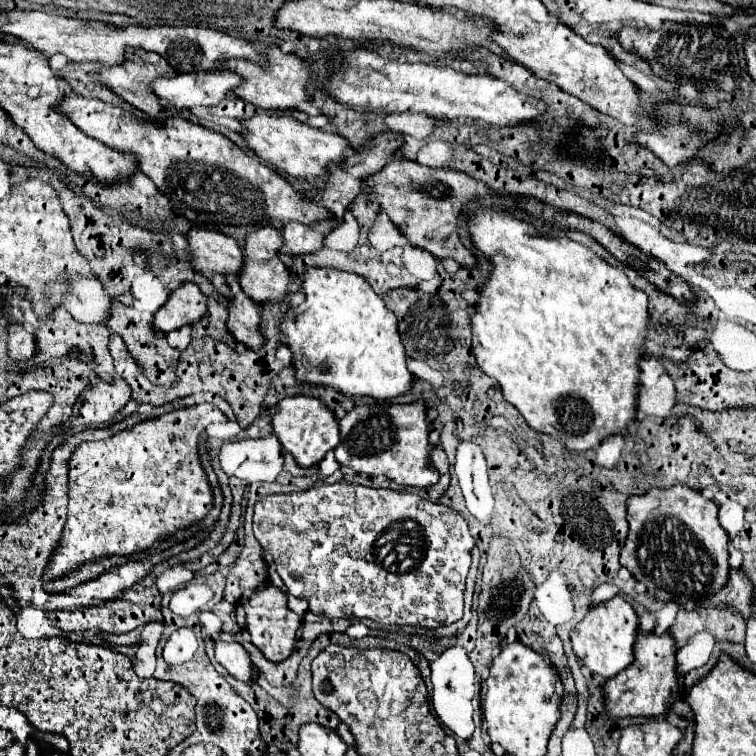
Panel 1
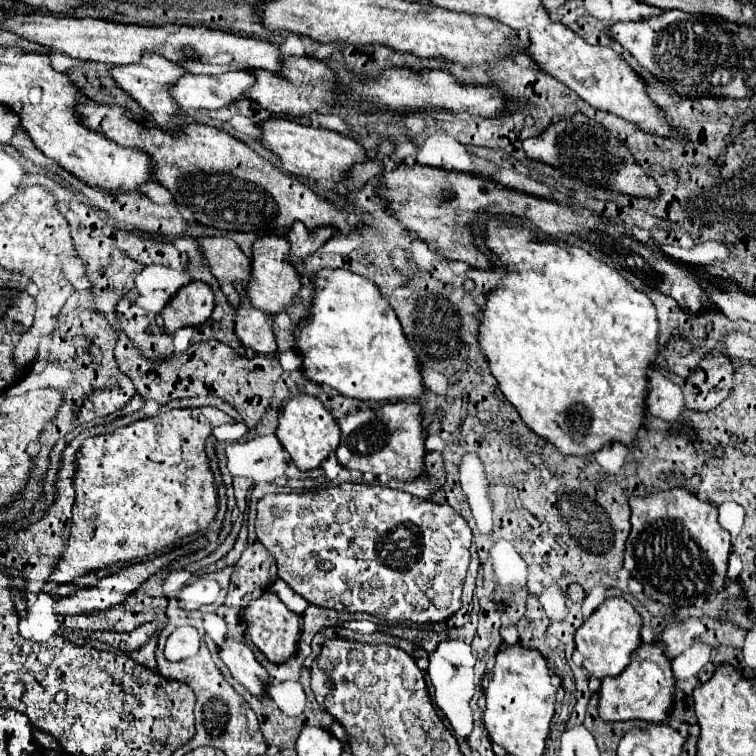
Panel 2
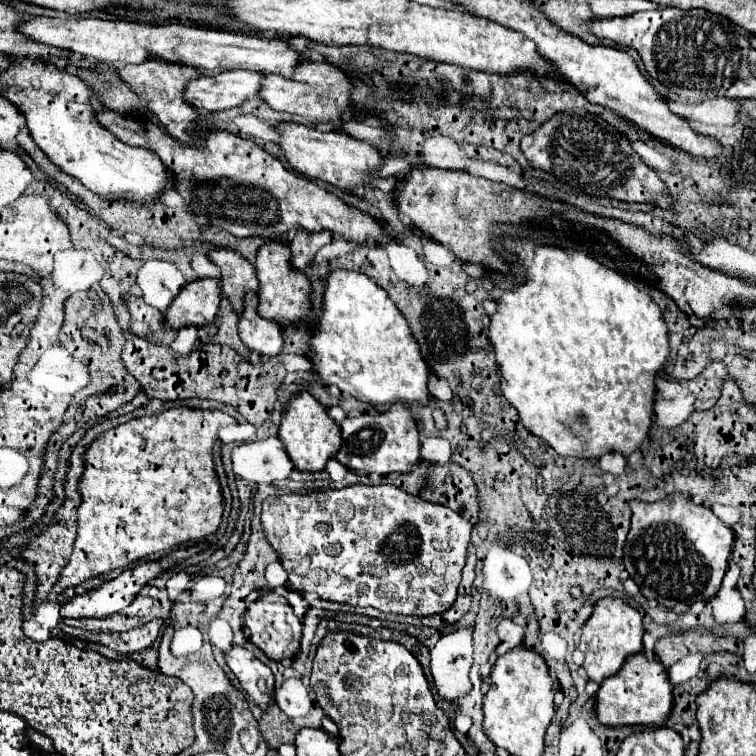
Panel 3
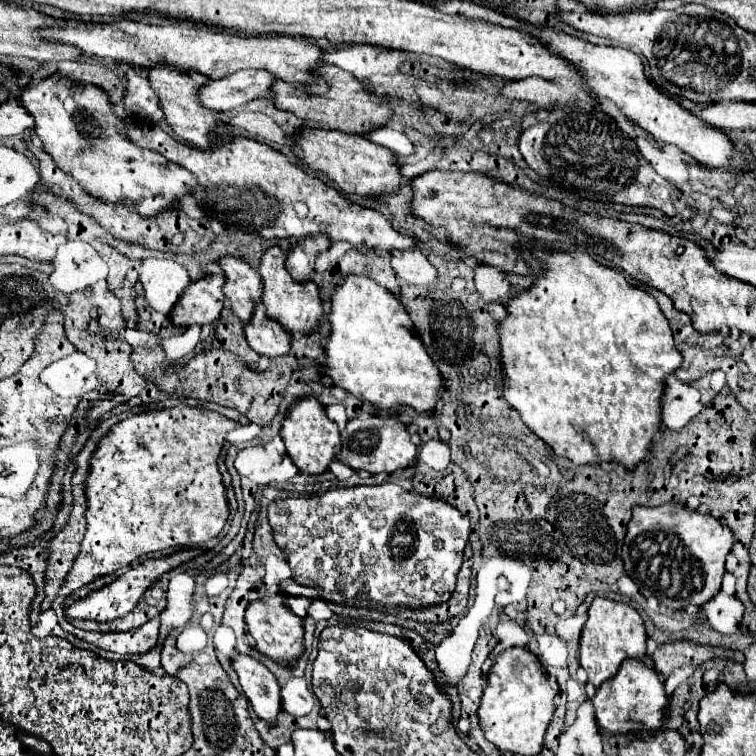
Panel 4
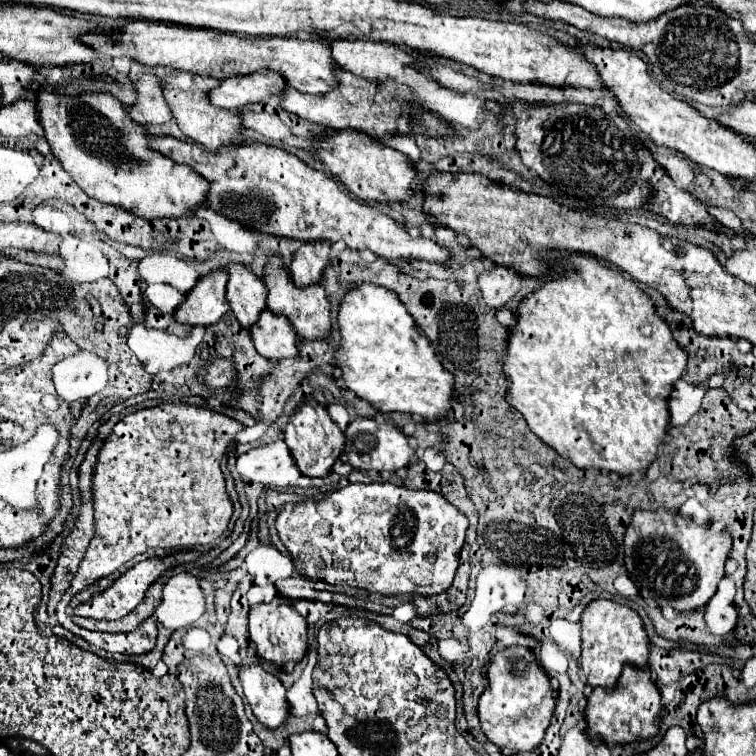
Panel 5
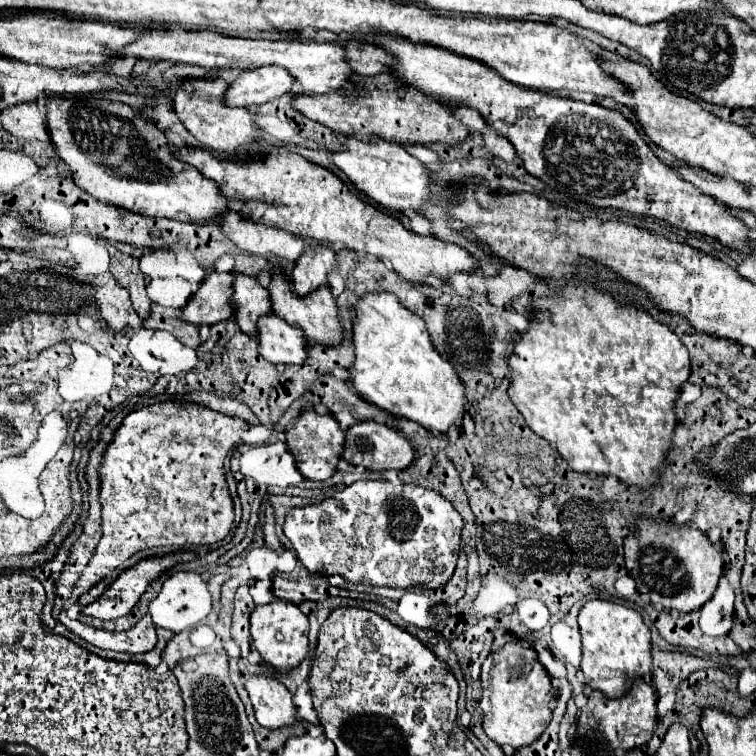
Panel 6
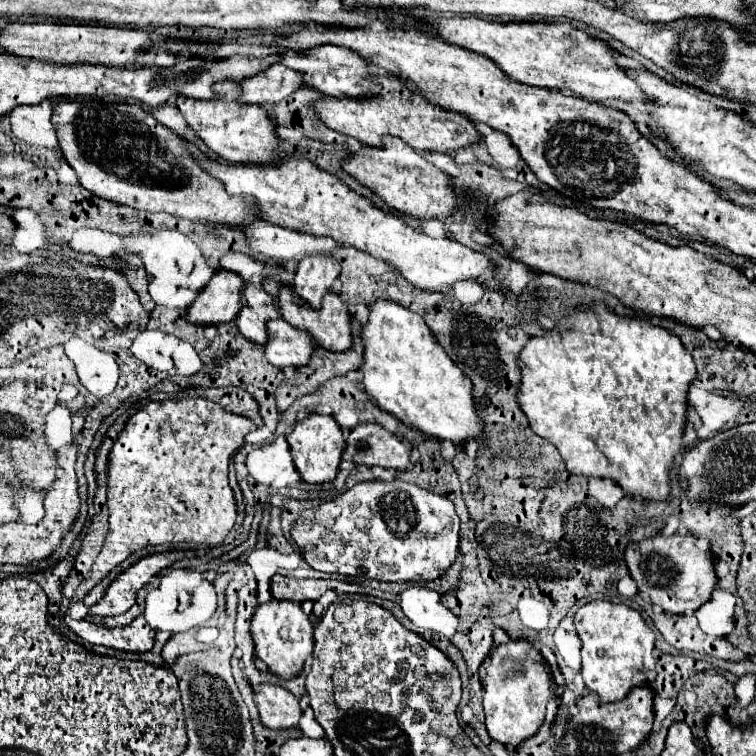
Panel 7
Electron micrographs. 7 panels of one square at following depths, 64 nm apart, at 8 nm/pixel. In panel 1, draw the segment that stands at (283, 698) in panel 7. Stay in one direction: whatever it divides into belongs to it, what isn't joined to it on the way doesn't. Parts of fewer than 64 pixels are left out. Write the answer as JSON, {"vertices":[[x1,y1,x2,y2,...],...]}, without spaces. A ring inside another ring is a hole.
{"vertices":[[220,632,214,640,214,652,216,652,216,660,238,680,242,682,252,682,252,660,250,654,244,650,242,644,238,644,234,640,232,634]]}

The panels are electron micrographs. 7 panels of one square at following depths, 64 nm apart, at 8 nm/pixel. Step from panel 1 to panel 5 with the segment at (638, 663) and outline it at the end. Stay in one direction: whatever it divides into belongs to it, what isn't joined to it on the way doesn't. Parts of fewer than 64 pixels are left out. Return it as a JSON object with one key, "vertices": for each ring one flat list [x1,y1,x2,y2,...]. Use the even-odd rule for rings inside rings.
{"vertices":[[626,666,618,678,614,690,594,688,588,698,586,716,588,716,588,734,596,742,604,744,624,744,642,738,650,738,658,734,660,712,662,712,662,696,650,674,650,670]]}

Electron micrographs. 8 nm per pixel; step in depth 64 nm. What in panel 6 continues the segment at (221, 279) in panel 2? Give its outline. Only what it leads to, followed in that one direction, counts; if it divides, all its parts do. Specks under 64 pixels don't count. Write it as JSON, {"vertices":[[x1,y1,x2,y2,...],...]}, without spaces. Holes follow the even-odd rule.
{"vertices":[[236,274,232,288,234,288,234,294,232,294,234,318,242,332,256,336,256,320,264,312,272,312,268,290,262,288,256,278,246,274]]}

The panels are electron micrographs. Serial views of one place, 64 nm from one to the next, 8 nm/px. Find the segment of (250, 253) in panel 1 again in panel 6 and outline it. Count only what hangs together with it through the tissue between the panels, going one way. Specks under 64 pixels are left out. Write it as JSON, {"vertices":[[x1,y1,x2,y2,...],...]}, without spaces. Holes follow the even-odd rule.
{"vertices":[[274,270,268,290,270,290,270,300,272,300,272,312,276,312,276,316,284,316,284,320,288,320,288,324,302,328,308,342,338,344,342,340,344,330,340,324,336,300,332,298,332,294,326,286,322,286,306,296,298,296,290,286,286,286,286,276,280,270]]}

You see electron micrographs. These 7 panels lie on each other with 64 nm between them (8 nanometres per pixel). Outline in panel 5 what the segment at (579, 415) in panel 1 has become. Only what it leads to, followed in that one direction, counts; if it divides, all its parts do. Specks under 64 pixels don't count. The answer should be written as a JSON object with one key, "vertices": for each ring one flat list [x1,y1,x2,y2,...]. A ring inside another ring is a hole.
{"vertices":[[576,254,566,260,562,260,564,274,560,274,554,280,546,280,538,290,524,296,514,312,516,324,508,328,508,342,506,342,506,360,504,360,504,374,508,378,508,390,506,400,510,406,514,406,530,426,530,430,544,440,550,448,554,448,560,456,570,458,574,466,578,468,598,468,616,472,620,476,632,476,634,472,648,468,656,460,656,452,662,444,662,438,670,426,668,416,668,396,672,390,672,384,684,376,686,372,686,352,676,344,666,320,656,312,656,304,648,294,644,294,634,282,626,280,622,272,612,270,604,264,600,264,596,258]]}

